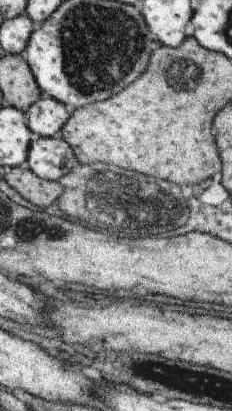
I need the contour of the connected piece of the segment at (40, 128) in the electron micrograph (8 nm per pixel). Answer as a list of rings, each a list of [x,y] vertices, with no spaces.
[[[49,97],[38,99],[25,112],[25,116],[34,136],[53,137],[68,122],[70,112],[61,102]]]

